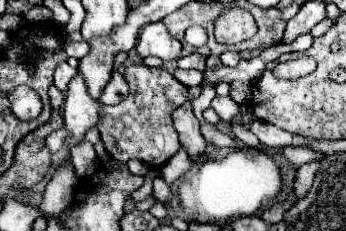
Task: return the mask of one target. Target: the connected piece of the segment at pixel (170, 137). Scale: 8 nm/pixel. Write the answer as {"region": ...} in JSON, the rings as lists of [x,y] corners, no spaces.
{"region":[[[130,66],[124,78],[128,80],[130,94],[120,104],[102,106],[98,122],[100,138],[110,158],[118,162],[136,158],[150,168],[160,168],[180,150],[178,134],[172,128],[172,112],[188,100],[188,88],[164,68]]]}

